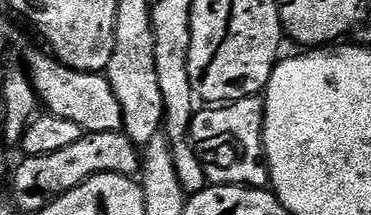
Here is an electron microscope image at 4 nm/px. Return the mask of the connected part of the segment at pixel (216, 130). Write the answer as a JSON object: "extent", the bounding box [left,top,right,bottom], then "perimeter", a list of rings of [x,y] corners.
{"extent":[190,96,270,187],"perimeter":[[[260,96],[234,100],[230,104],[201,107],[192,118],[190,143],[196,149],[196,157],[200,159],[200,165],[213,185],[269,187],[270,177],[264,158],[264,102]]]}

